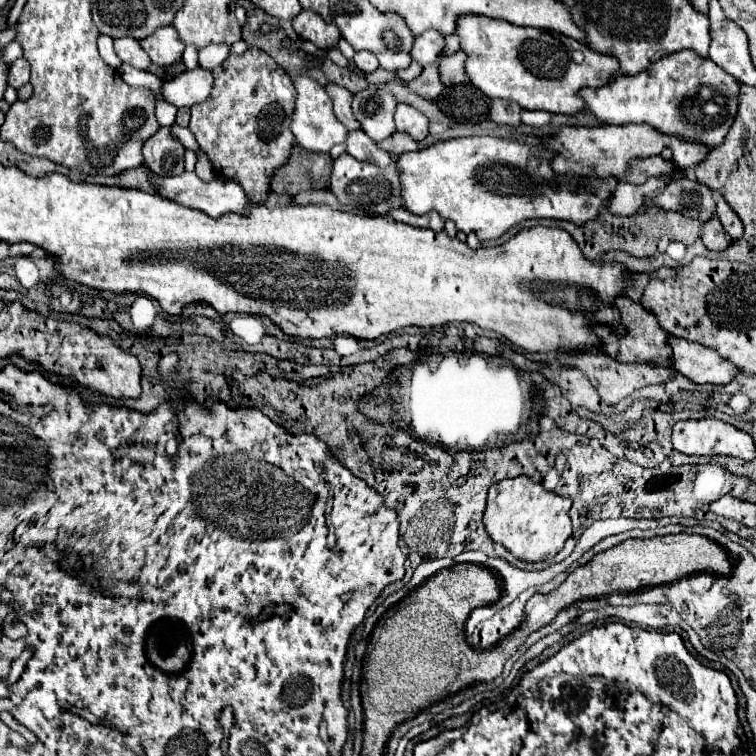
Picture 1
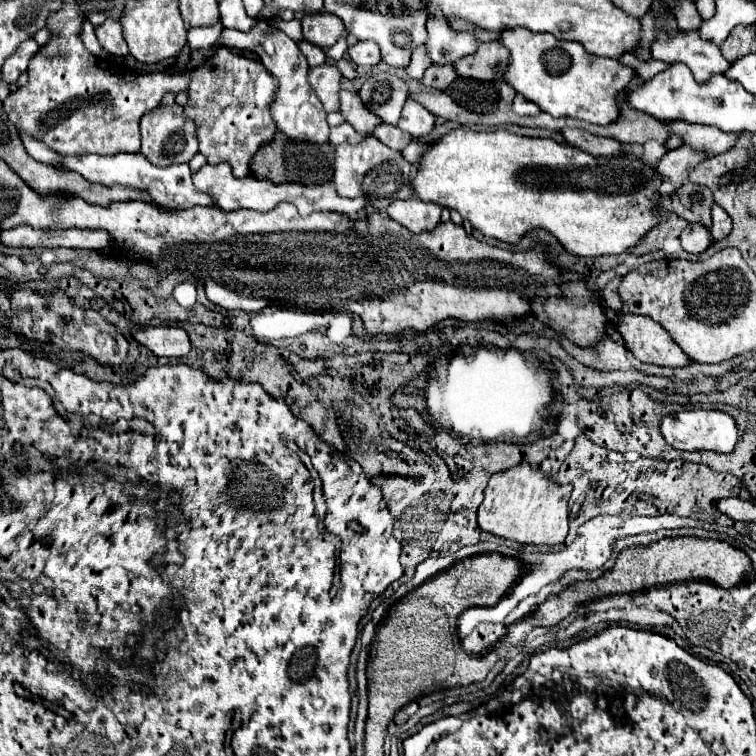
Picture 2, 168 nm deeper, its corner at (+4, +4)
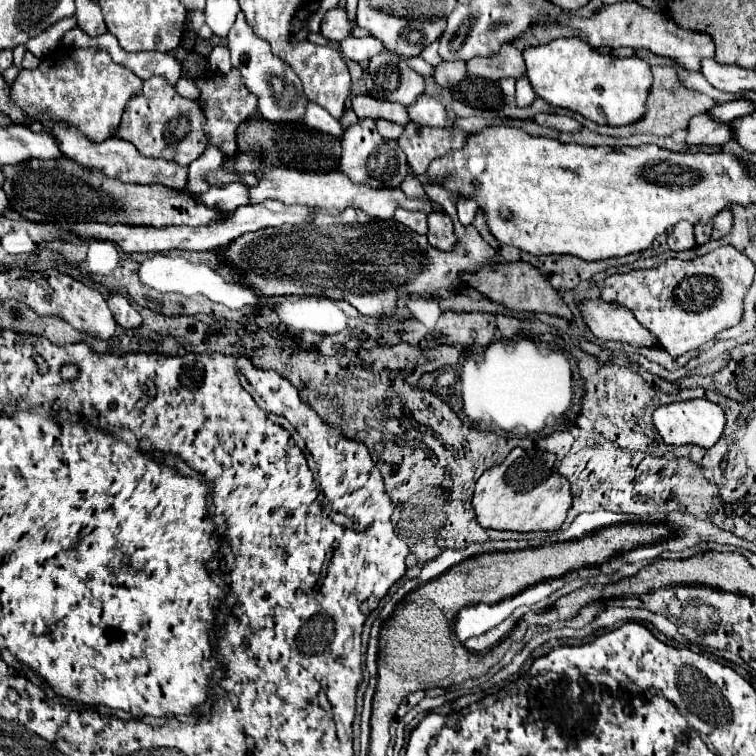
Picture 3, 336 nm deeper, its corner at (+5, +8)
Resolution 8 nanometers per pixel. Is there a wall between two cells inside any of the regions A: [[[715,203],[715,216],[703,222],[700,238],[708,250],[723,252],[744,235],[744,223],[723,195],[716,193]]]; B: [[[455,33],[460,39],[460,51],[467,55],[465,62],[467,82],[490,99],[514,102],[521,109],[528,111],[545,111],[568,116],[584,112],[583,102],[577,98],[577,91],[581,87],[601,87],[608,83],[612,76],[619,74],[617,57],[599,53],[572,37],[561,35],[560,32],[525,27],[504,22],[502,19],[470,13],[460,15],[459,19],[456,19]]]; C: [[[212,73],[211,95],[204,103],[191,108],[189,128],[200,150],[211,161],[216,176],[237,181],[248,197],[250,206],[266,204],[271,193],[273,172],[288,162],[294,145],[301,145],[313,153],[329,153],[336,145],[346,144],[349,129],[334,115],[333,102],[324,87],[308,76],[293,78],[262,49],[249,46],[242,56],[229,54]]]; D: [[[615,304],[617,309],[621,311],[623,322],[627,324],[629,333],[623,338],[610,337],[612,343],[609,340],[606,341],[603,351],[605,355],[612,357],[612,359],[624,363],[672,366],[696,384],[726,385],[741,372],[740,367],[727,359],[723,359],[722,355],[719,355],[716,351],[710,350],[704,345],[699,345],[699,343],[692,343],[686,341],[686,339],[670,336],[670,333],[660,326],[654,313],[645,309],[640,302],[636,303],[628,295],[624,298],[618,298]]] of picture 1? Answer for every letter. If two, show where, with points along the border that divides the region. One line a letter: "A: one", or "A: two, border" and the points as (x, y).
A: two, border (715, 216), (719, 218), (723, 229), (733, 240)
B: one
C: two, border (293, 78), (297, 95), (290, 130), (297, 143)
D: two, border (671, 336), (668, 341), (672, 352), (672, 365)

